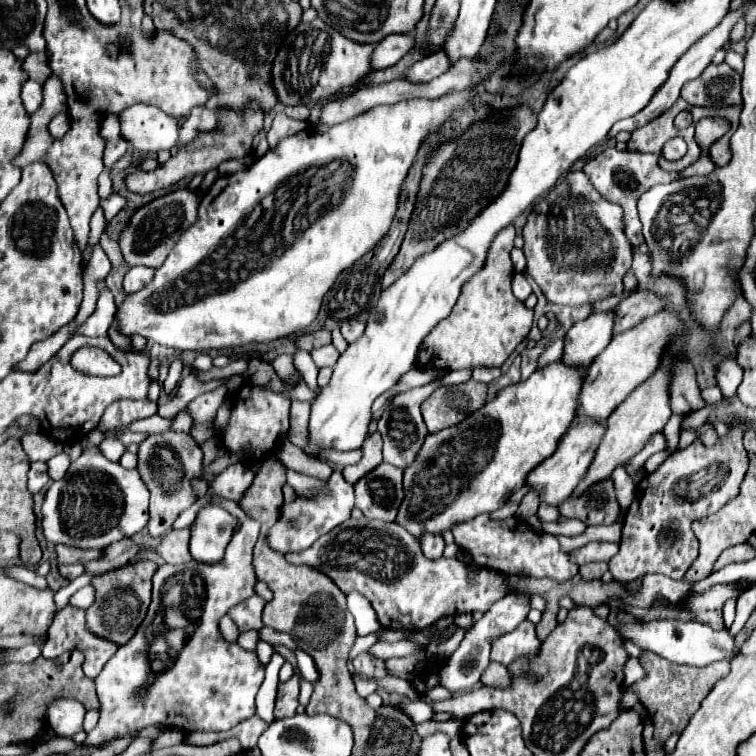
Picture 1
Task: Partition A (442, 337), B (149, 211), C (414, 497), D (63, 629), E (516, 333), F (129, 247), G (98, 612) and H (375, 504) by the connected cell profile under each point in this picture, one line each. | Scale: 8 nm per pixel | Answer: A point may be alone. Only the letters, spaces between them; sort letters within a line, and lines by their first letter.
A E
B F
C
D
G
H

